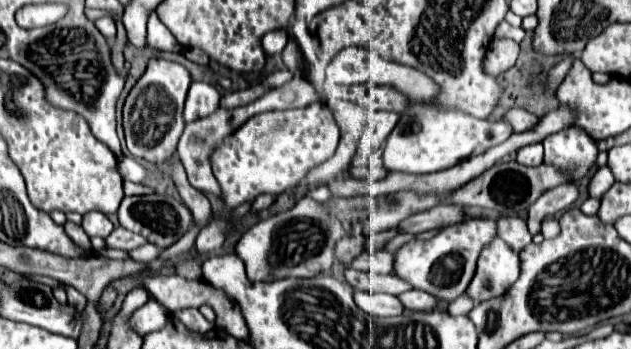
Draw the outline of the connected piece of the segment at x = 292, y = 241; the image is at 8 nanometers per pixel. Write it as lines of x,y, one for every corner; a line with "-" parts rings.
305,196
289,212
261,220
249,228
237,244
237,256
245,262
251,282
269,282
285,276
313,278
335,264
333,246
345,232
349,232
349,224
337,222
321,202

